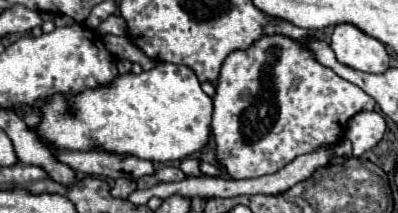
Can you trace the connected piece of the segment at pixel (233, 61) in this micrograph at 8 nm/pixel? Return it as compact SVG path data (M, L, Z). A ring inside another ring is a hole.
M264 34L246 50L234 50L222 64L216 94L214 94L212 136L216 140L218 162L234 180L260 178L282 170L294 158L310 154L322 146L338 144L348 120L364 110L374 110L374 100L356 84L340 78L332 68L320 64L304 44L284 34Z

